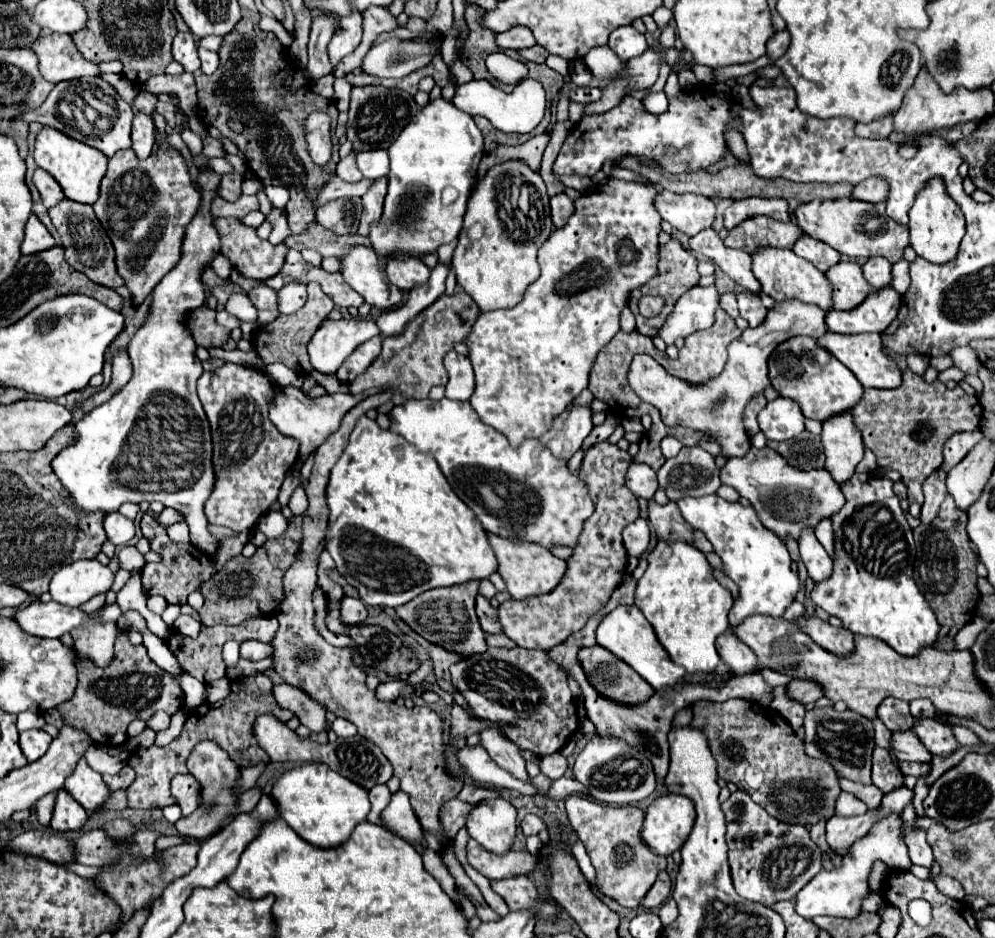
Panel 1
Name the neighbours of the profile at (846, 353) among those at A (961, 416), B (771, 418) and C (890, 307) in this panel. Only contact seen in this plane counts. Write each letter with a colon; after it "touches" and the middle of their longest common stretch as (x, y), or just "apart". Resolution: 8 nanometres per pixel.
A: touches (887, 388)
B: apart
C: touches (853, 334)

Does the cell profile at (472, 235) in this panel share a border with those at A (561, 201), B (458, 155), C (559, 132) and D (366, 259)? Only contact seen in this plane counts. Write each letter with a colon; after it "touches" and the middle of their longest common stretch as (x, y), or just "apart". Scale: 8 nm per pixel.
A: touches (550, 213)
B: touches (466, 208)
C: touches (546, 187)
D: apart

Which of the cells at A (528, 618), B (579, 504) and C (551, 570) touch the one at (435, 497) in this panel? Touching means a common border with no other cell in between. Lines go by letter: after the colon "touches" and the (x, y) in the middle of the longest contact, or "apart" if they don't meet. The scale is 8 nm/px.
A: apart
B: touches (443, 476)
C: touches (493, 552)

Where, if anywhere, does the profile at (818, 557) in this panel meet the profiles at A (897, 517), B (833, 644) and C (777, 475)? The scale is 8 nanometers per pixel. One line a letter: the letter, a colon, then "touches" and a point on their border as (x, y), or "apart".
A: touches (830, 576)
B: apart
C: touches (802, 532)

